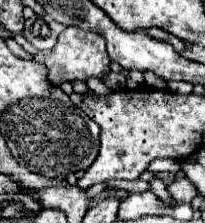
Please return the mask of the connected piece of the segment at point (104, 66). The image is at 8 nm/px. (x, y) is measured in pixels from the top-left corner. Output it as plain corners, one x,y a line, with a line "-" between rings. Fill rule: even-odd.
67,26
59,38
53,50
43,50
33,56
35,62
43,64
47,68
47,78
53,82
53,86
61,86
63,82
75,82
75,80
89,80
99,78
103,80
111,72
111,60
107,58
105,42
99,34
79,30
77,26

